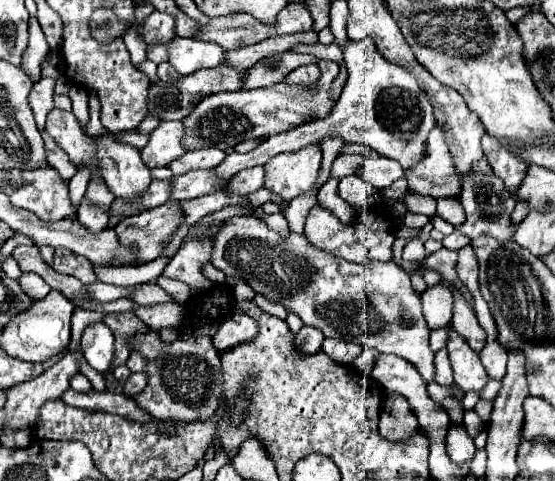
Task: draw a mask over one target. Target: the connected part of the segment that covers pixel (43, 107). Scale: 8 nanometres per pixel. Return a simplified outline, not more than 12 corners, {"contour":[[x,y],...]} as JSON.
{"contour":[[54,78],[34,82],[28,102],[42,132],[54,108]]}

